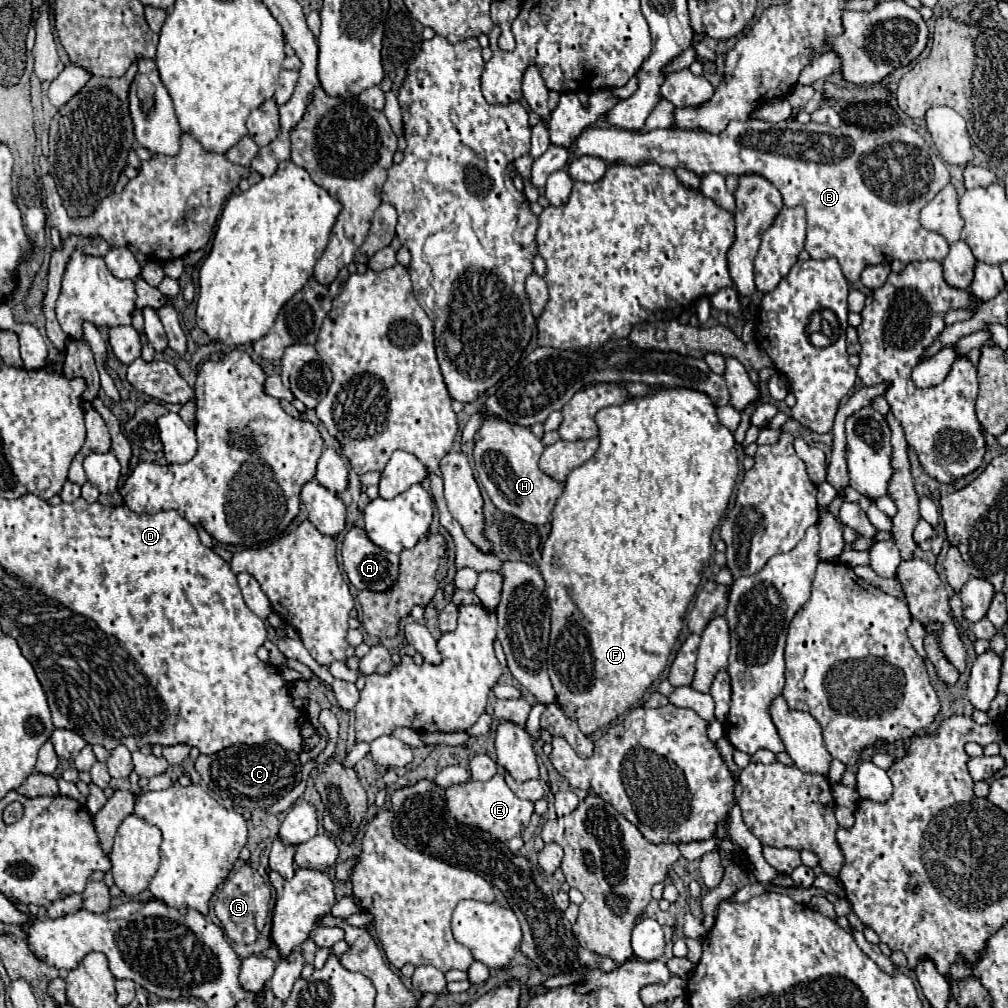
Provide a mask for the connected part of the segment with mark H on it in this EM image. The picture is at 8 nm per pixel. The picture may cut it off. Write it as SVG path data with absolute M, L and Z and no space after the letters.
M489 416L483 420L473 448L475 468L483 488L493 504L507 514L513 514L529 524L547 524L563 486L537 468L545 446L533 432L521 424L509 424L501 416Z

